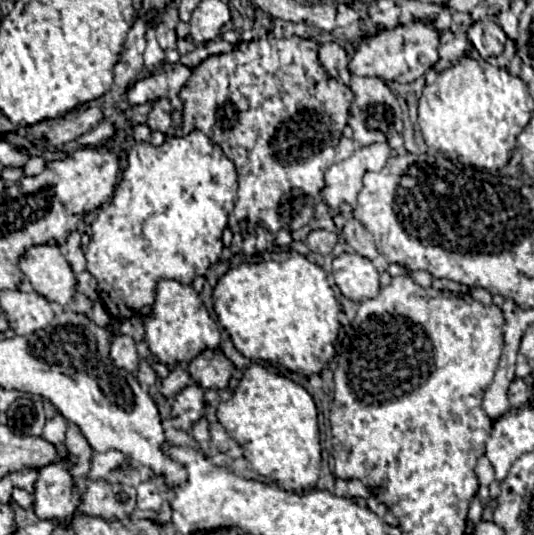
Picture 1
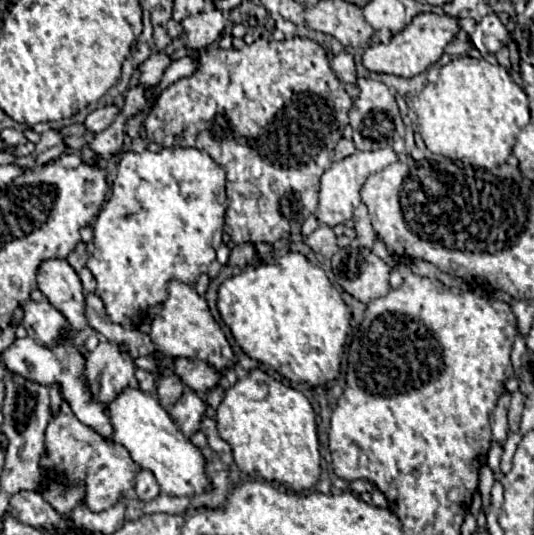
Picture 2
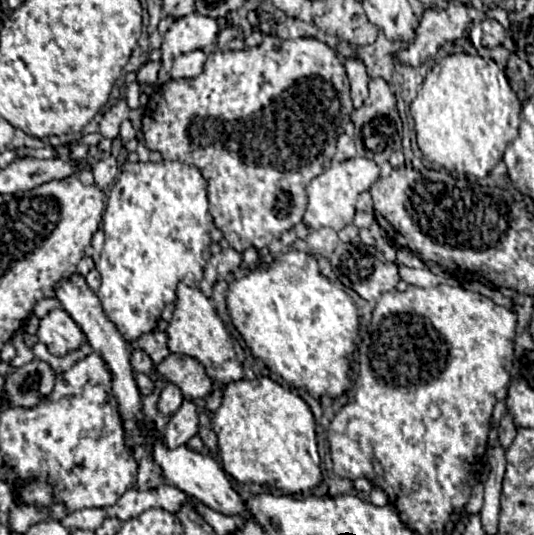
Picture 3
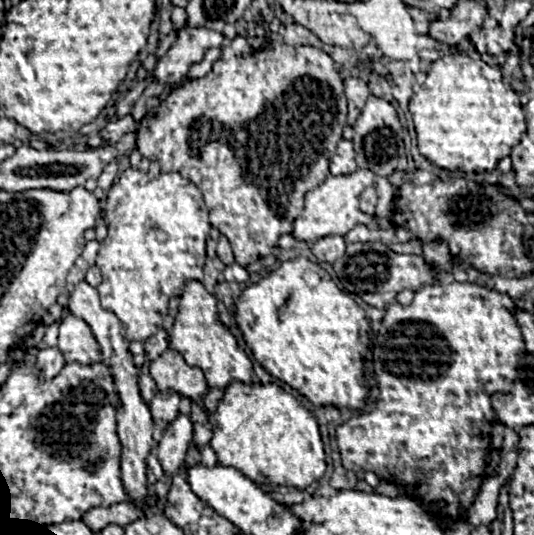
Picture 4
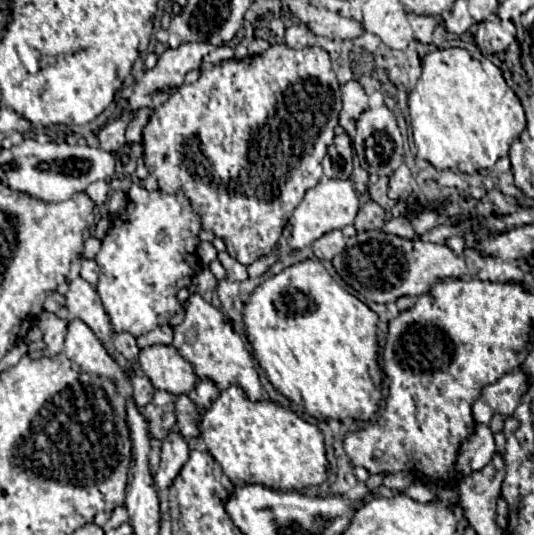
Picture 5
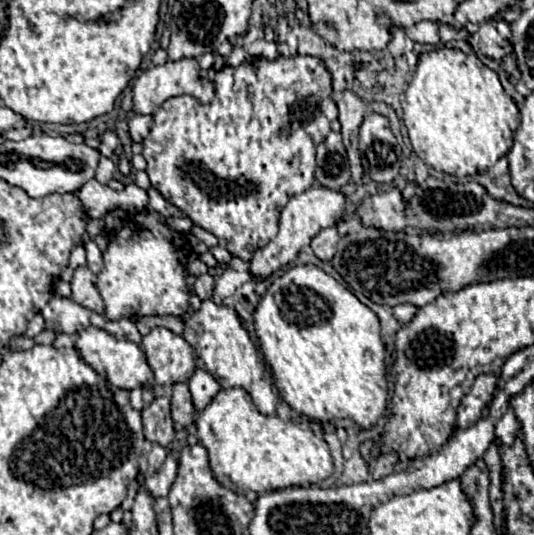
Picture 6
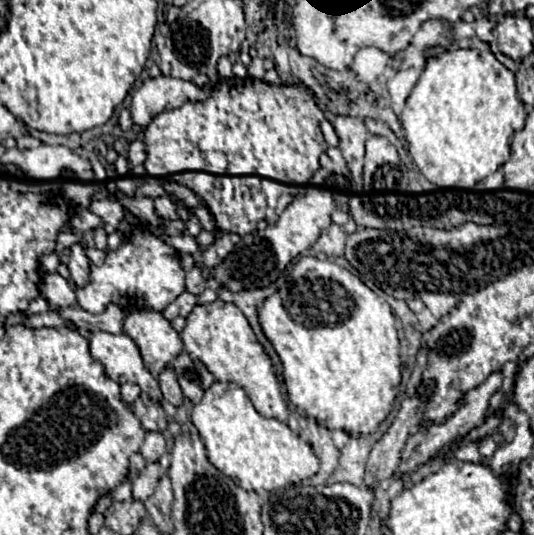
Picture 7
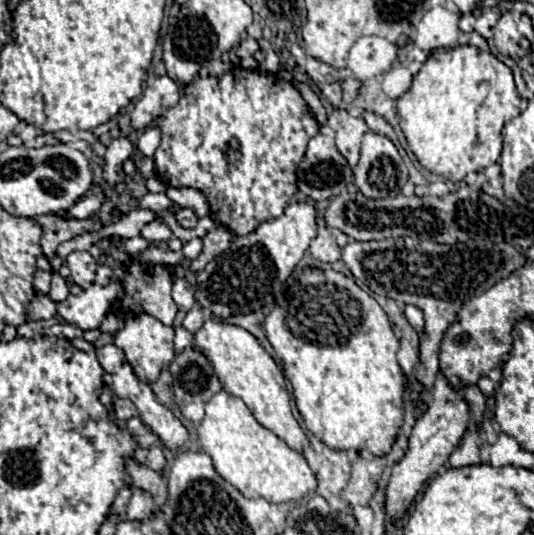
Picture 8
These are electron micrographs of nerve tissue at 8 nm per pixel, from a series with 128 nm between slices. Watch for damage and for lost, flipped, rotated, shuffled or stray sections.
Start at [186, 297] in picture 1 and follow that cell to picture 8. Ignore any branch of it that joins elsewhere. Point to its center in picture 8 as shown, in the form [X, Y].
[244, 367]

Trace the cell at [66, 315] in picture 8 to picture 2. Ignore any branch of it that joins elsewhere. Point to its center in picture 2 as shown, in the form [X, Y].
[166, 215]

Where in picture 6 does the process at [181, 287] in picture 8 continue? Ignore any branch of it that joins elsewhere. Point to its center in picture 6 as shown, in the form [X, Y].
[204, 285]

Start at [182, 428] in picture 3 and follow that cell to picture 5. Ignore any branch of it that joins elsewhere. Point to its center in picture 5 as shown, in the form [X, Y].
[175, 452]

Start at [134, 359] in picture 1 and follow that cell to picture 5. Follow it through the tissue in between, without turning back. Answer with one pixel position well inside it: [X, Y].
[48, 448]

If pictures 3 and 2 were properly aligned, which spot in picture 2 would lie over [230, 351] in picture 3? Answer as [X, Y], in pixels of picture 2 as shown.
[225, 350]

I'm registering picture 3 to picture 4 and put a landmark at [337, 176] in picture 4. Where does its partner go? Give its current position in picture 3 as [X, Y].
[336, 171]

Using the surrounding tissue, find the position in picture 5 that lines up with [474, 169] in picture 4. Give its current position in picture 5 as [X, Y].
[475, 167]

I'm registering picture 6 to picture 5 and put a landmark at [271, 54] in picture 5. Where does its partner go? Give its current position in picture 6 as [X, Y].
[273, 52]

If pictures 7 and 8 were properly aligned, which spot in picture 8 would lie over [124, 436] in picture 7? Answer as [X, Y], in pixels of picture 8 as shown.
[125, 452]

